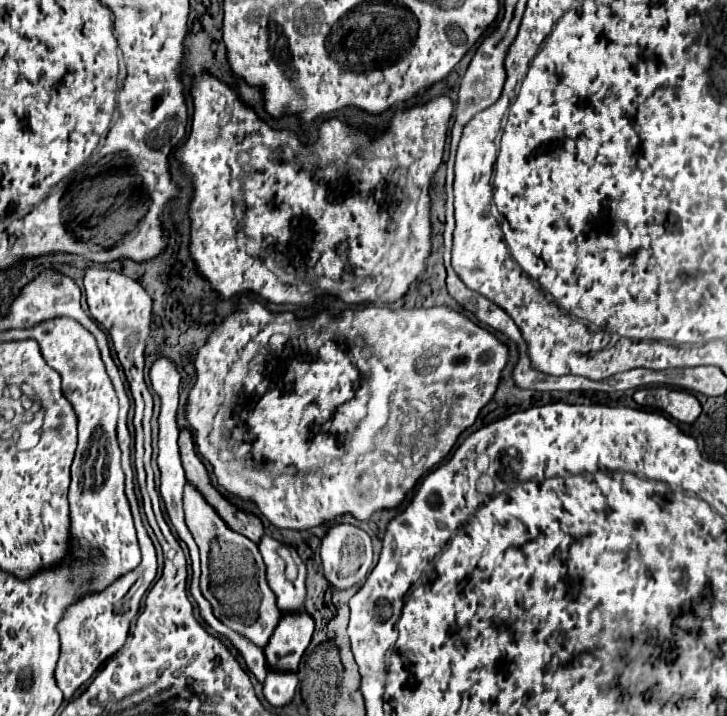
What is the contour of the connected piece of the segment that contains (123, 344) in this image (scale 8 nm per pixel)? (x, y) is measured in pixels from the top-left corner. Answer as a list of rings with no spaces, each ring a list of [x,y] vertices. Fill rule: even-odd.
[[[90,268],[86,270],[86,278],[84,278],[84,290],[86,290],[86,302],[90,308],[90,316],[102,324],[102,328],[110,334],[116,356],[124,368],[124,376],[128,380],[128,386],[134,399],[134,418],[133,424],[135,427],[135,461],[136,479],[140,488],[143,500],[143,511],[147,520],[152,527],[164,553],[168,552],[168,542],[165,540],[154,515],[151,500],[146,489],[146,472],[144,469],[143,456],[144,448],[152,448],[152,432],[150,432],[150,418],[152,418],[152,394],[146,388],[144,382],[144,348],[146,348],[146,340],[150,334],[150,322],[152,322],[152,302],[150,296],[146,294],[146,290],[134,282],[132,278],[114,272],[114,270],[98,270],[98,268]],[[144,402],[146,402],[146,408]],[[144,416],[144,434],[142,420]]]

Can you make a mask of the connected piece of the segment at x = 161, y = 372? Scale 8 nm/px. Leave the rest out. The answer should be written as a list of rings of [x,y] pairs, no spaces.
[[[156,358],[156,362],[150,368],[150,380],[160,396],[162,410],[178,410],[180,376],[174,368],[174,362],[168,358]]]

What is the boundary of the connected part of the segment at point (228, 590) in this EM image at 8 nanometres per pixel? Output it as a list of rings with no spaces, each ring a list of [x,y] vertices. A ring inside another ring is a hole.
[[[186,484],[184,492],[186,524],[200,548],[202,558],[200,590],[204,598],[212,604],[212,612],[222,624],[242,634],[258,648],[266,648],[266,642],[276,630],[282,612],[278,610],[274,592],[266,582],[266,566],[262,562],[258,546],[246,536],[230,530],[216,514],[216,510],[200,496],[200,492],[194,490],[192,484]]]

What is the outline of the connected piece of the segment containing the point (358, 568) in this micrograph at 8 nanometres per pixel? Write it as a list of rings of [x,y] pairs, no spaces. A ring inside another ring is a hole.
[[[338,524],[330,528],[330,532],[322,538],[320,554],[322,554],[322,574],[328,580],[328,584],[336,590],[346,590],[368,576],[372,566],[372,540],[364,530],[358,530],[350,524]]]

